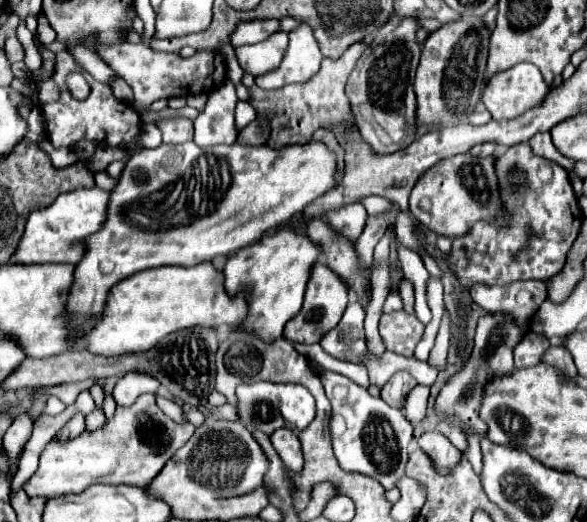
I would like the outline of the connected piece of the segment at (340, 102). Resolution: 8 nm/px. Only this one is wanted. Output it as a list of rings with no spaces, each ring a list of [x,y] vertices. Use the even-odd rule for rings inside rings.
[[[357,42],[339,60],[323,58],[319,72],[303,84],[291,84],[291,86],[285,86],[281,90],[271,90],[271,92],[265,92],[257,86],[249,88],[253,96],[251,104],[255,106],[255,110],[259,114],[269,116],[269,122],[271,122],[269,146],[281,148],[285,144],[309,142],[317,128],[331,122],[337,124],[337,122],[347,120],[353,124],[353,118],[349,118],[349,102],[345,98],[345,82],[363,50],[365,50],[365,42]]]

